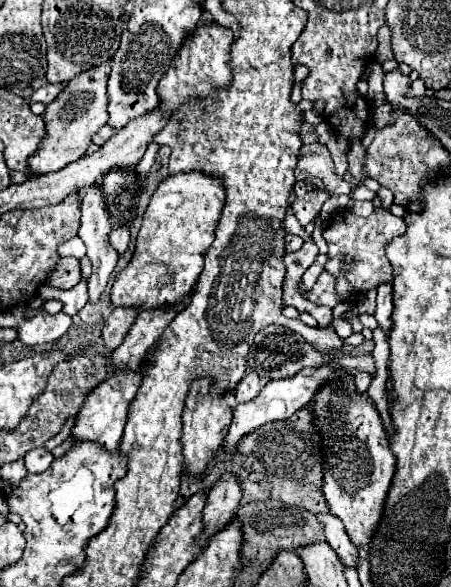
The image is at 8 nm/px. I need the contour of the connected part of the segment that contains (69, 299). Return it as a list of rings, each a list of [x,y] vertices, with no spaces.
[[[84,281],[80,285],[76,285],[74,289],[68,289],[68,291],[64,291],[64,289],[52,289],[48,285],[42,285],[38,289],[38,293],[40,293],[40,297],[44,301],[48,301],[48,299],[62,301],[64,303],[64,313],[70,315],[70,317],[74,317],[88,303],[88,291],[86,291],[86,283]]]

